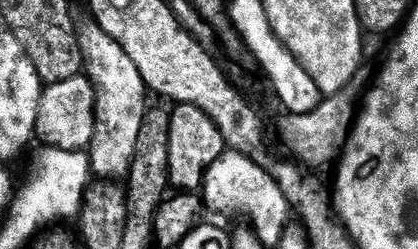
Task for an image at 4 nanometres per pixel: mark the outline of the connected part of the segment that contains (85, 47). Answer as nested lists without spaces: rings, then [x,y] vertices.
[[[93,28],[94,30],[81,29],[78,34],[86,72],[104,79],[104,95],[99,97],[97,109],[98,122],[105,137],[95,141],[90,148],[91,173],[95,177],[123,179],[129,175],[138,149],[139,134],[149,103],[148,87],[123,45],[110,38],[103,28]]]

